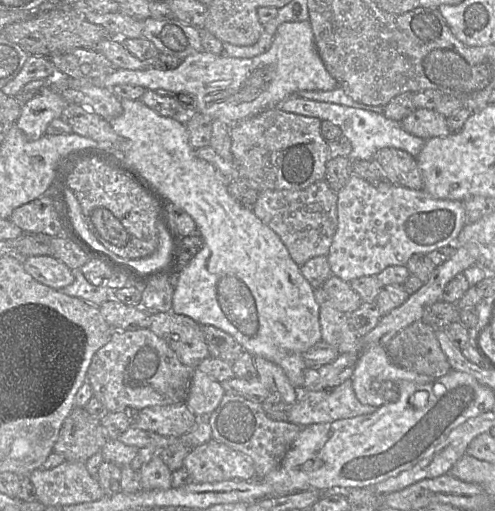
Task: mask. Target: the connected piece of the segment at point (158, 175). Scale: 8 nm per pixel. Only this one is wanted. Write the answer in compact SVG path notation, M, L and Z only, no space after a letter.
M122 99L120 103L122 114L109 121L118 135L117 152L114 153L125 164L136 169L170 203L188 213L204 240L201 251L193 256L176 277L172 311L200 325L212 325L230 334L243 346L244 351L279 365L293 387L302 390L304 371L307 369L303 355L322 339L315 289L304 278L300 266L291 258L279 236L253 210L242 206L229 194L227 181L212 164L196 156L185 125L158 114L140 100Z

